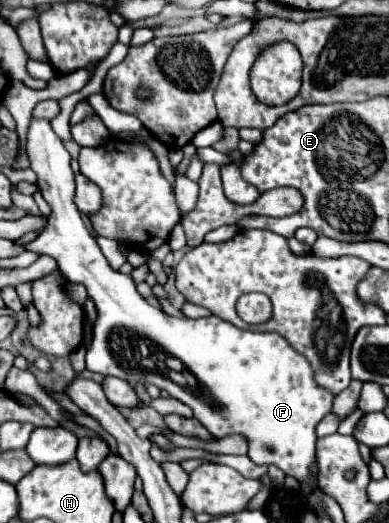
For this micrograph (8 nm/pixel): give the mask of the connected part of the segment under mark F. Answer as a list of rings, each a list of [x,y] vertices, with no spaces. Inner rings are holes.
[[[31,119],[27,129],[27,157],[31,169],[37,173],[37,187],[43,199],[51,207],[49,225],[39,233],[33,243],[23,245],[27,251],[37,255],[53,257],[61,273],[67,281],[83,283],[87,287],[89,297],[97,309],[97,321],[93,325],[93,341],[87,349],[87,369],[119,377],[127,383],[141,383],[141,385],[155,385],[165,389],[171,397],[179,399],[181,403],[193,409],[195,419],[199,419],[213,437],[225,437],[241,433],[249,441],[249,459],[259,465],[277,465],[285,475],[295,477],[297,481],[305,481],[309,477],[309,467],[315,461],[315,425],[331,411],[333,395],[319,387],[313,381],[313,371],[309,361],[299,355],[287,339],[277,333],[253,333],[233,327],[231,323],[209,315],[203,319],[187,319],[187,317],[173,317],[163,313],[157,307],[151,307],[135,289],[131,275],[121,275],[113,271],[107,259],[103,257],[99,245],[95,243],[93,233],[85,227],[77,205],[73,203],[75,193],[75,179],[71,171],[71,155],[63,147],[63,141],[51,129],[47,119]],[[171,357],[179,359],[183,367],[171,367]]]

